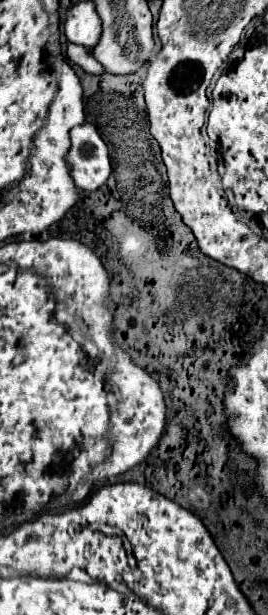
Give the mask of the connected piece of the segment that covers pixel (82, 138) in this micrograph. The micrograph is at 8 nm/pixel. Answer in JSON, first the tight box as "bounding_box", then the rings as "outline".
{"bounding_box":[67,124,111,192],"outline":[[[91,124],[71,130],[71,150],[67,162],[75,184],[89,192],[101,188],[111,174],[109,148]]]}

